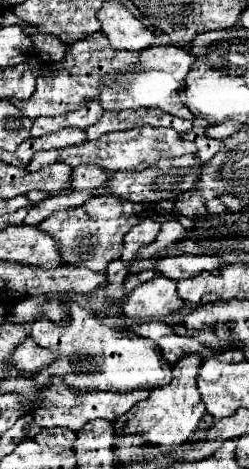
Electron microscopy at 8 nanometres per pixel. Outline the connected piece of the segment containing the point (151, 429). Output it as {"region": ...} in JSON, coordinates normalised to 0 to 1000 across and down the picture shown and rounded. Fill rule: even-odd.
{"region":[[[747,755],[707,776],[691,776],[691,814],[675,823],[643,823],[602,832],[594,853],[554,857],[506,887],[482,887],[458,900],[466,925],[570,925],[586,947],[635,947],[667,959],[683,959],[707,947],[747,942],[771,921],[795,913],[795,896],[827,883],[827,870],[811,857],[795,857],[795,823],[787,823],[787,789],[795,772],[811,768],[803,755]]]}

